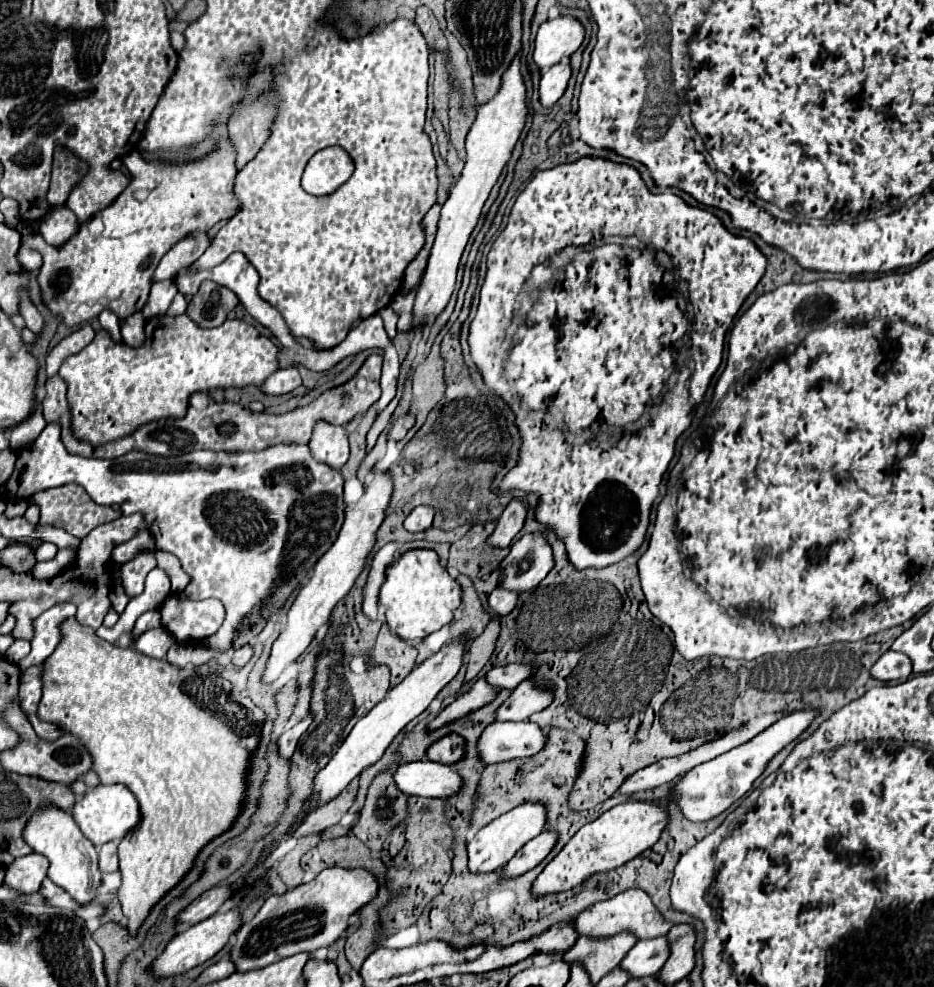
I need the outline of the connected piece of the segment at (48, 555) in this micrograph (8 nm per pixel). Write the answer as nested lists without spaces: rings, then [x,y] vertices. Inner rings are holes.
[[[43,543],[35,550],[35,558],[37,562],[48,561],[53,559],[58,552],[58,547],[52,543]]]

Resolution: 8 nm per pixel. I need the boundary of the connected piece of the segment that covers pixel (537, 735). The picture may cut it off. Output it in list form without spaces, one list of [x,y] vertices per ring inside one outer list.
[[[489,723],[479,741],[479,759],[483,763],[499,763],[517,757],[531,757],[545,745],[545,733],[537,723]]]

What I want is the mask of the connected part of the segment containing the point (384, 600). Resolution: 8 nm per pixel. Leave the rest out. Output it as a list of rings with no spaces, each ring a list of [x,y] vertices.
[[[409,549],[397,561],[393,561],[385,571],[385,583],[379,589],[379,603],[385,607],[385,619],[389,629],[403,639],[423,639],[443,625],[453,621],[453,611],[461,605],[461,587],[451,579],[447,569],[439,563],[439,557],[431,549]]]

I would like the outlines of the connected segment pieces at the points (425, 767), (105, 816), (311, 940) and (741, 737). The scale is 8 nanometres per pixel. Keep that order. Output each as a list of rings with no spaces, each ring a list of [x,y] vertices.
[[[409,761],[397,765],[393,773],[395,785],[405,795],[417,797],[449,797],[461,787],[461,777],[443,763],[435,761]]]
[[[115,783],[115,785],[97,785],[93,789],[89,789],[79,801],[75,801],[71,815],[75,819],[75,823],[79,825],[81,833],[93,843],[93,845],[103,845],[107,841],[113,839],[121,839],[127,831],[133,831],[137,821],[139,821],[139,805],[137,799],[133,797],[133,793],[123,785],[123,783]]]
[[[329,867],[325,871],[321,871],[313,881],[303,883],[283,895],[271,895],[263,907],[259,909],[259,913],[251,919],[251,923],[245,923],[239,927],[239,931],[235,933],[235,945],[231,949],[231,961],[235,965],[235,971],[251,971],[251,969],[261,969],[267,967],[269,963],[281,961],[285,957],[297,955],[297,953],[313,953],[325,945],[335,943],[347,929],[347,919],[367,901],[373,899],[373,895],[377,893],[377,881],[369,871],[363,869],[339,869],[339,867]]]
[[[785,713],[761,715],[761,717],[753,719],[751,723],[747,723],[747,725],[743,725],[743,727],[739,727],[739,729],[727,733],[725,737],[721,737],[721,739],[717,739],[717,741],[711,741],[711,743],[705,743],[705,745],[701,745],[701,747],[697,747],[697,749],[693,749],[693,751],[689,751],[689,753],[685,753],[685,755],[681,755],[681,757],[661,759],[661,761],[657,761],[657,763],[653,763],[653,765],[649,765],[649,767],[645,767],[645,769],[639,769],[639,771],[635,771],[631,777],[625,779],[625,783],[617,789],[617,793],[621,793],[621,795],[629,795],[629,793],[637,793],[637,791],[655,789],[655,787],[659,787],[659,785],[665,785],[665,783],[669,783],[669,781],[681,777],[683,773],[687,773],[689,769],[693,769],[693,767],[697,767],[697,765],[701,765],[701,763],[705,763],[705,761],[711,761],[711,759],[715,759],[717,755],[721,755],[721,753],[725,753],[725,751],[731,751],[733,747],[737,747],[737,745],[741,745],[741,743],[749,741],[751,737],[755,737],[757,733],[761,733],[763,729],[767,729],[771,723],[775,723],[777,719],[781,719],[783,715],[785,715]]]

